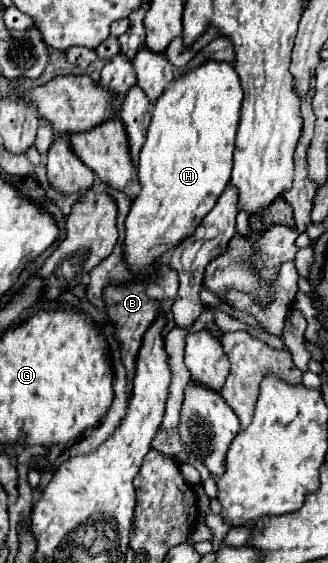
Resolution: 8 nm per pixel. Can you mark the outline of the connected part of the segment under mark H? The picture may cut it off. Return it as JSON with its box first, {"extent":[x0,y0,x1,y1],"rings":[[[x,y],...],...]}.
{"extent":[125,59,243,273],"rings":[[[207,59],[205,63],[185,71],[179,75],[155,101],[151,125],[141,147],[139,159],[139,183],[141,191],[133,199],[131,211],[125,221],[125,259],[135,273],[141,273],[153,267],[159,257],[175,247],[183,237],[189,237],[201,219],[213,209],[215,201],[227,187],[231,179],[233,167],[233,149],[235,149],[235,133],[241,117],[241,103],[243,103],[243,89],[239,83],[237,71],[233,71],[231,63]]]}

